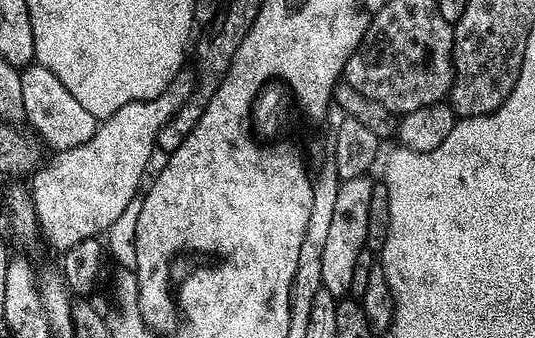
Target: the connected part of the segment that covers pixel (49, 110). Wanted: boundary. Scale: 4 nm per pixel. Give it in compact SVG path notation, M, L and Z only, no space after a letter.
M32 63L21 72L20 78L22 103L26 103L28 116L27 124L37 129L35 132L39 140L47 148L49 145L52 151L59 151L82 147L82 143L86 143L86 139L94 135L97 117L90 115L90 111L86 111L86 107L82 107L82 103L78 103L78 99L74 99L74 95L70 95L70 91L66 91L62 83L58 83L58 75L54 75L54 71L46 71L46 67Z

